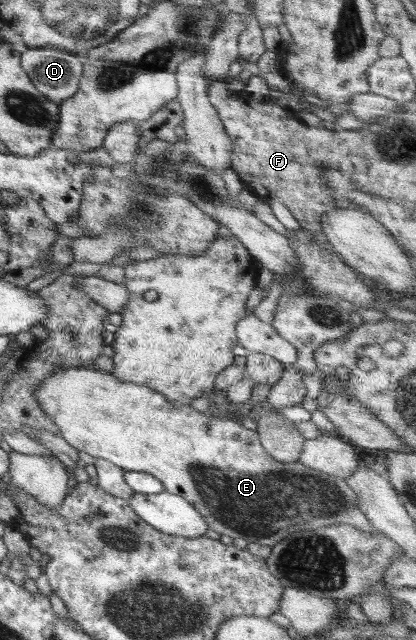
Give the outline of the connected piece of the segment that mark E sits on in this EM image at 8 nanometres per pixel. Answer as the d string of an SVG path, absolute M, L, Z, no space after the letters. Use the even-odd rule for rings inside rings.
M94 368L84 369L62 369L62 371L54 371L52 377L48 377L35 389L35 398L38 402L39 408L47 415L48 421L54 422L58 426L60 436L70 444L70 446L77 448L79 451L85 451L92 455L95 459L102 458L112 463L115 463L123 470L136 470L139 472L151 473L157 477L165 487L166 492L174 495L182 496L186 501L191 502L194 509L201 513L203 520L206 521L208 529L216 531L220 535L228 535L232 539L244 539L249 544L262 544L266 547L272 547L285 537L292 535L296 531L306 529L318 529L318 527L326 527L326 525L334 525L334 523L342 523L353 525L360 531L367 534L378 534L377 529L369 522L369 519L358 508L359 497L354 490L340 477L330 476L322 471L317 471L300 462L282 462L276 461L273 457L267 455L266 450L263 449L259 441L258 433L245 429L240 420L229 412L224 412L223 415L210 416L198 412L189 405L177 405L177 402L172 403L169 398L157 390L148 387L147 385L138 385L128 383L126 381L116 380L110 373L103 373L96 371Z

